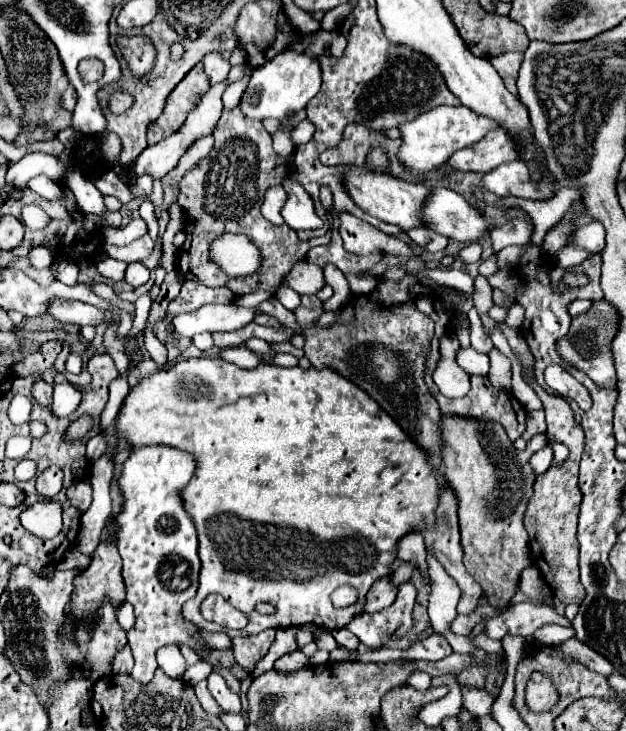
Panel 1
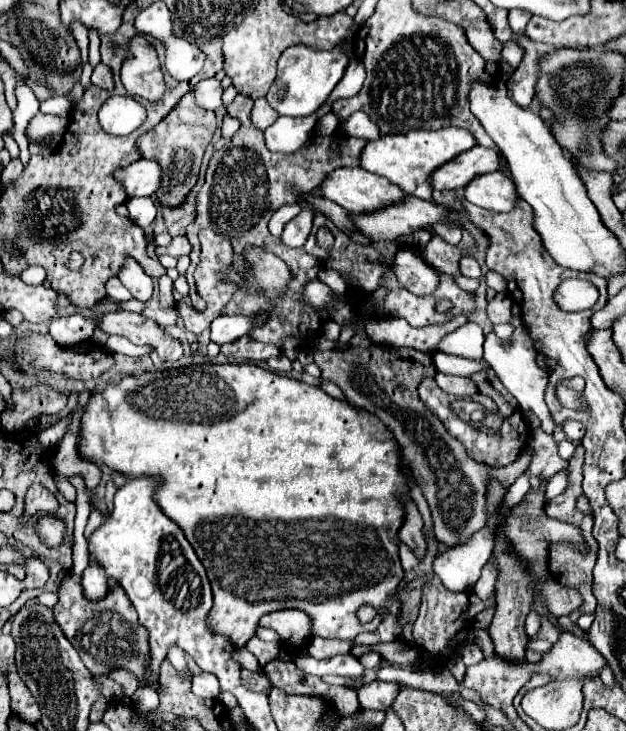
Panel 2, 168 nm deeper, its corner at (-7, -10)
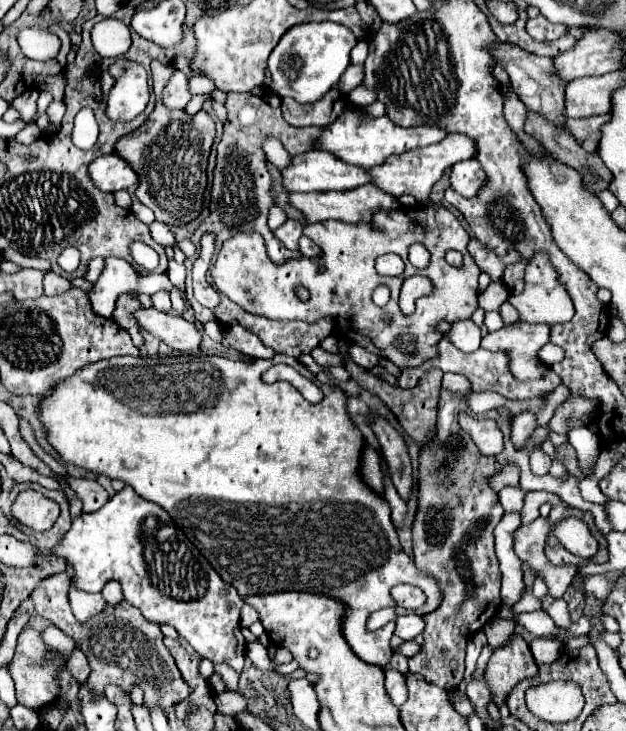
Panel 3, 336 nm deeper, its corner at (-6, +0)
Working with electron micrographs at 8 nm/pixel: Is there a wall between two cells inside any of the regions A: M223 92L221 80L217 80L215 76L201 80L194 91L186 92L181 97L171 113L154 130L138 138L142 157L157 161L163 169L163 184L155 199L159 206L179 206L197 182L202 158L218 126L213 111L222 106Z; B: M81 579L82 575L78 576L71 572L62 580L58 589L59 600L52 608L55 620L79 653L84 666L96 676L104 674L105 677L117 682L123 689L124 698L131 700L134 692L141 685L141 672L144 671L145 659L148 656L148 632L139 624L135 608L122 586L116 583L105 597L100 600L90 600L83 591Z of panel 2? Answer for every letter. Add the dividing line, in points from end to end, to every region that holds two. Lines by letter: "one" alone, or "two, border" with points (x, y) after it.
A: two, border (194, 91), (195, 101), (212, 111)
B: two, border (102, 673), (115, 667), (126, 667), (140, 680)

